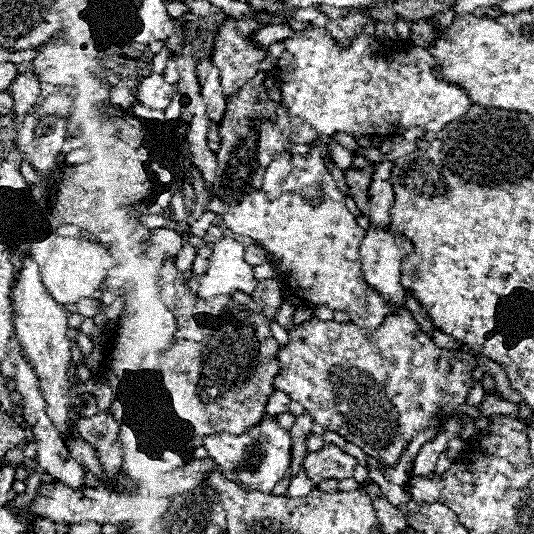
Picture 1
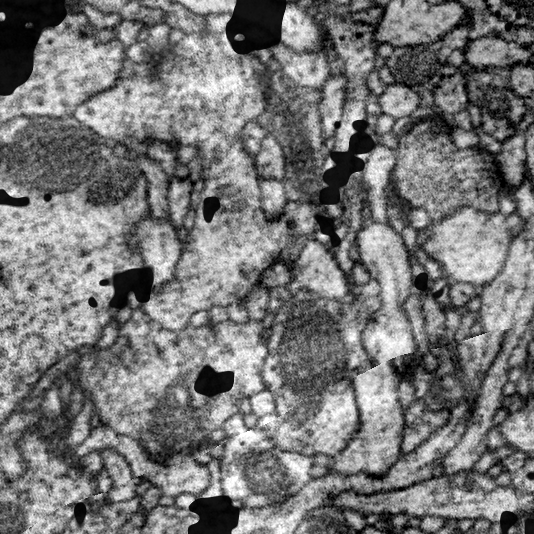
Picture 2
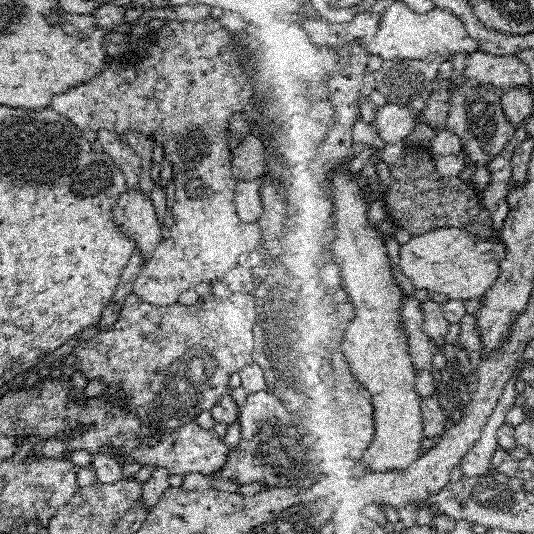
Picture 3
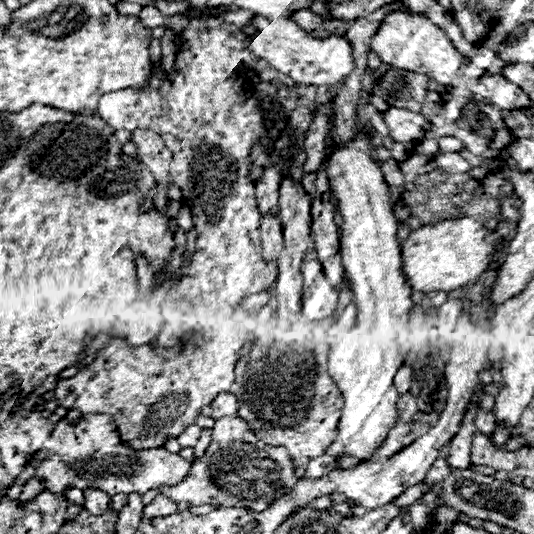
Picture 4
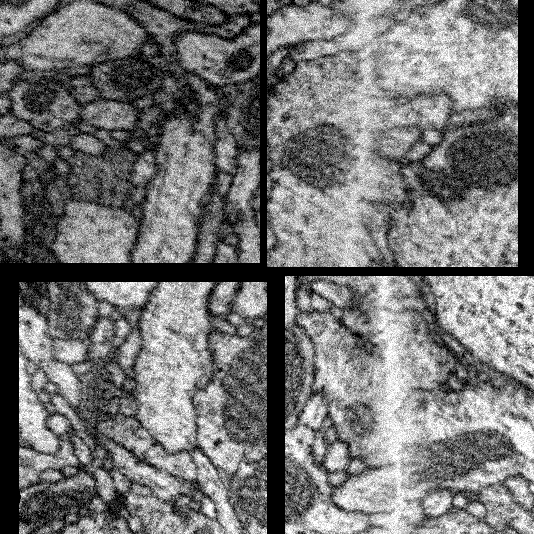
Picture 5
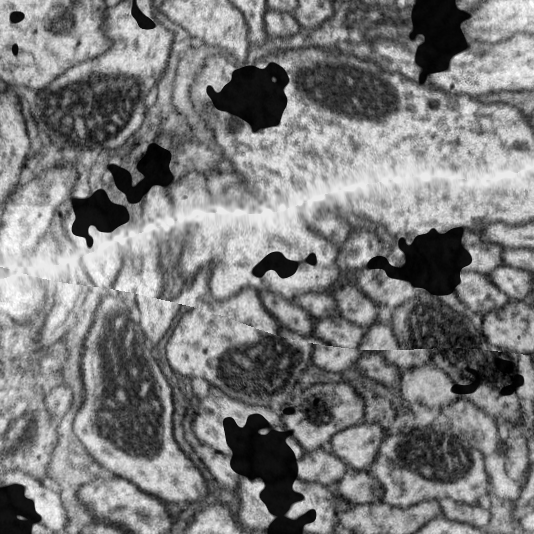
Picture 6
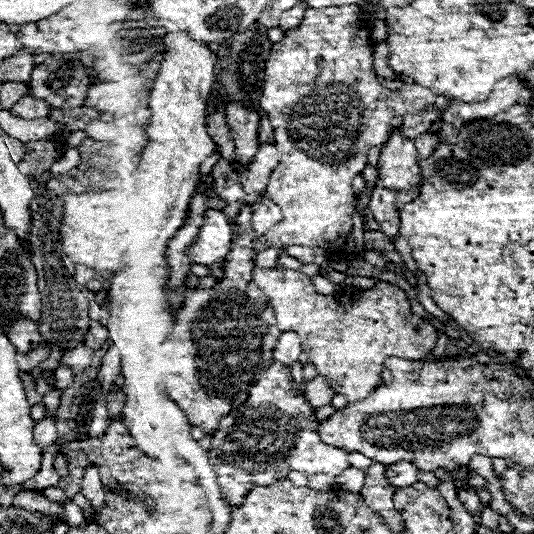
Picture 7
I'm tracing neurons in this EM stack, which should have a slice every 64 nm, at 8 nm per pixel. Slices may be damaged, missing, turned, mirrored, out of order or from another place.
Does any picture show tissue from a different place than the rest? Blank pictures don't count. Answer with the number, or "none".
6

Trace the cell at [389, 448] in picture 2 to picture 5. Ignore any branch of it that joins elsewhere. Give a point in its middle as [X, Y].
[174, 367]

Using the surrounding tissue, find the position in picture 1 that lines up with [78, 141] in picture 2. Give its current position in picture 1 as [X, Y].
[465, 136]

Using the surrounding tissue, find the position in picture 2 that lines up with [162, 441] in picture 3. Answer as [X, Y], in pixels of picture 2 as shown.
[173, 452]

